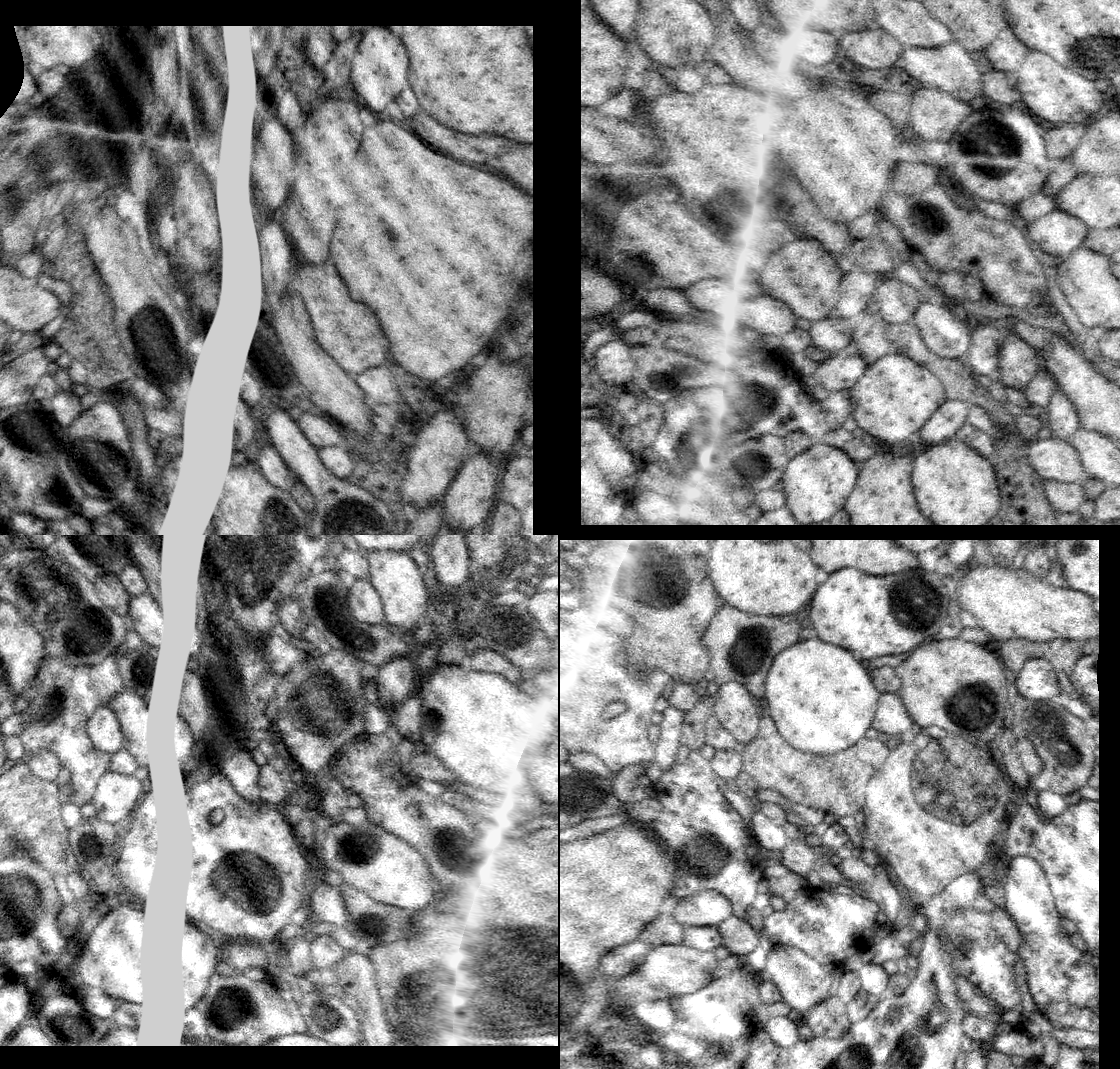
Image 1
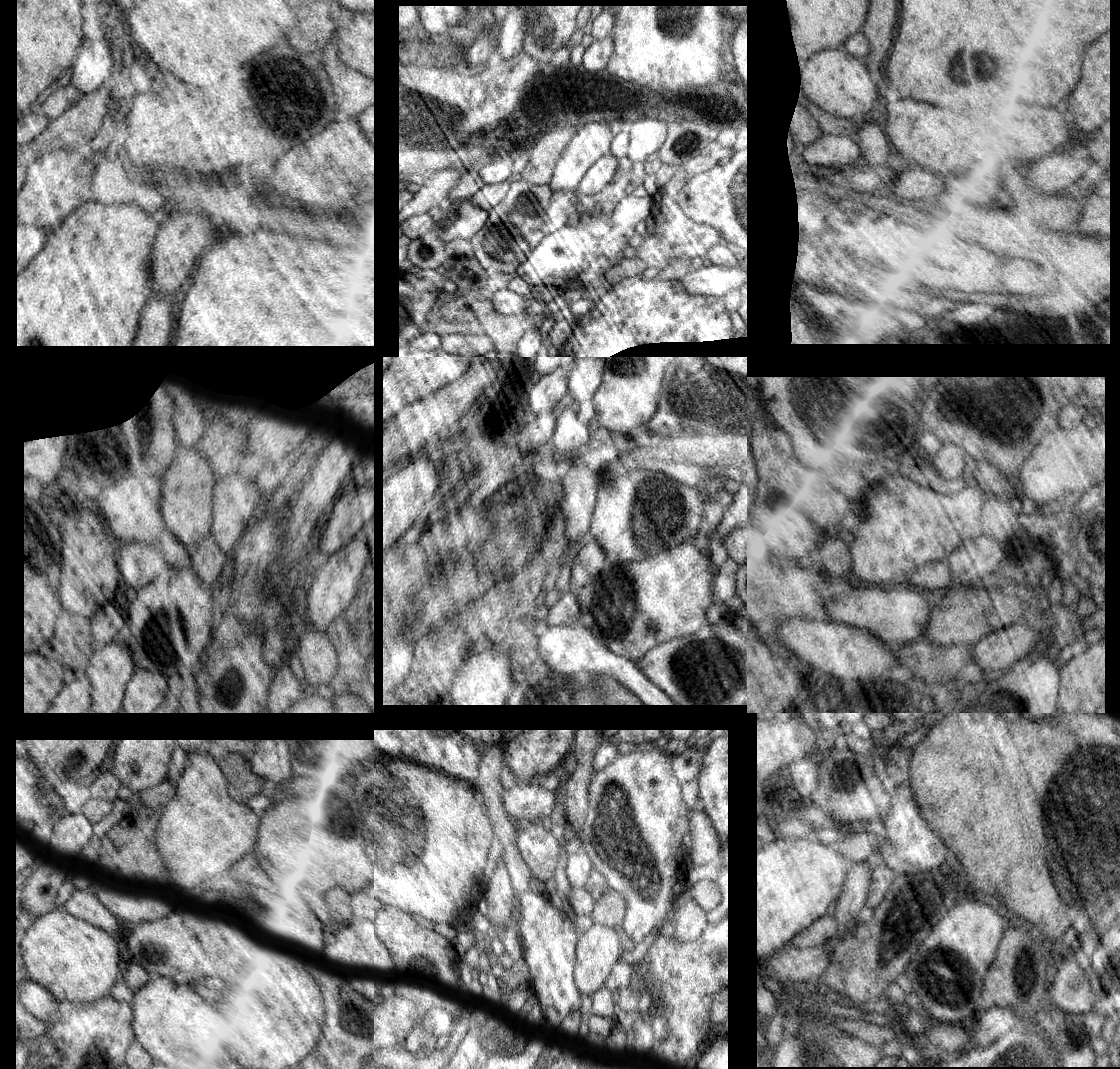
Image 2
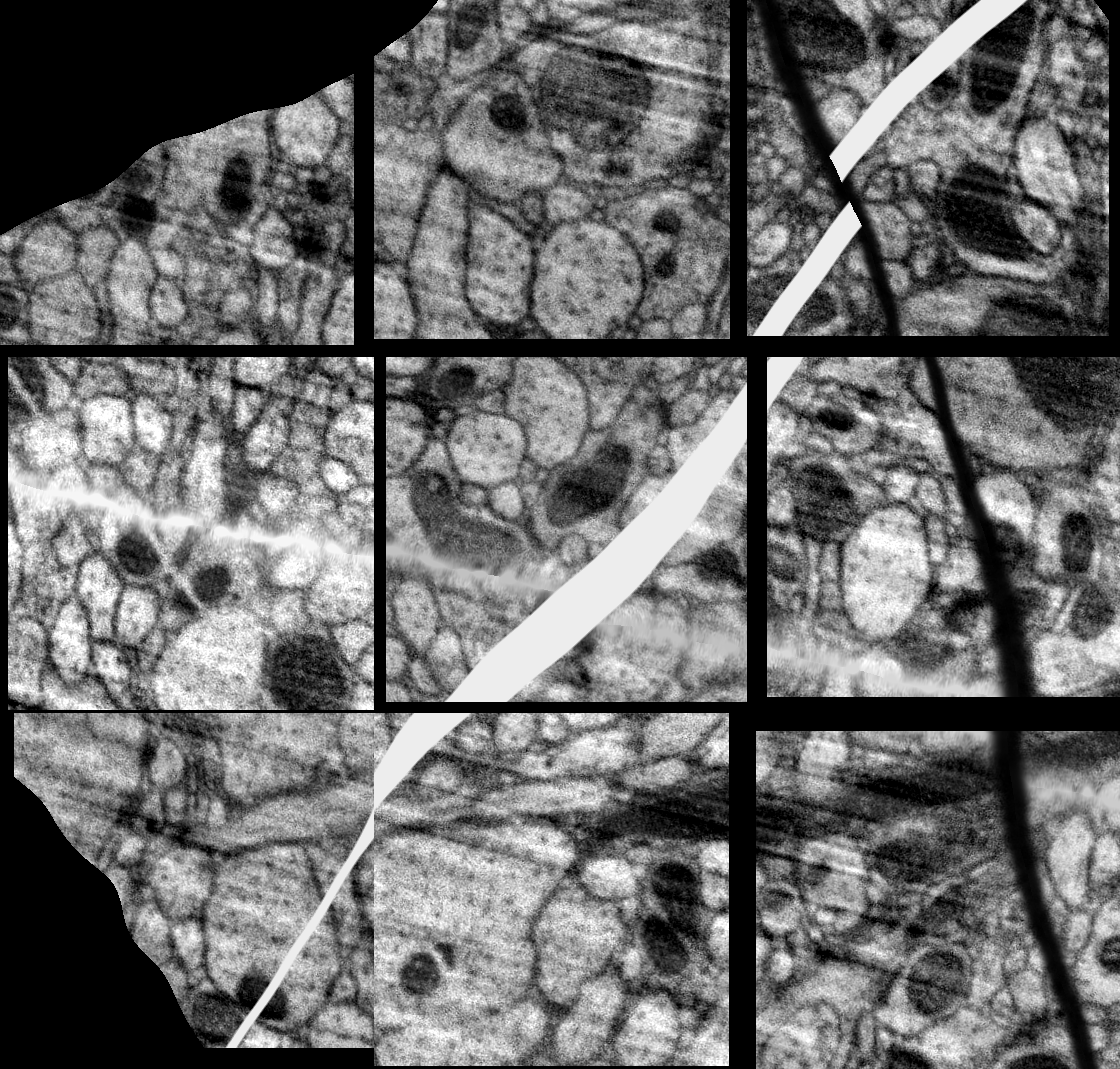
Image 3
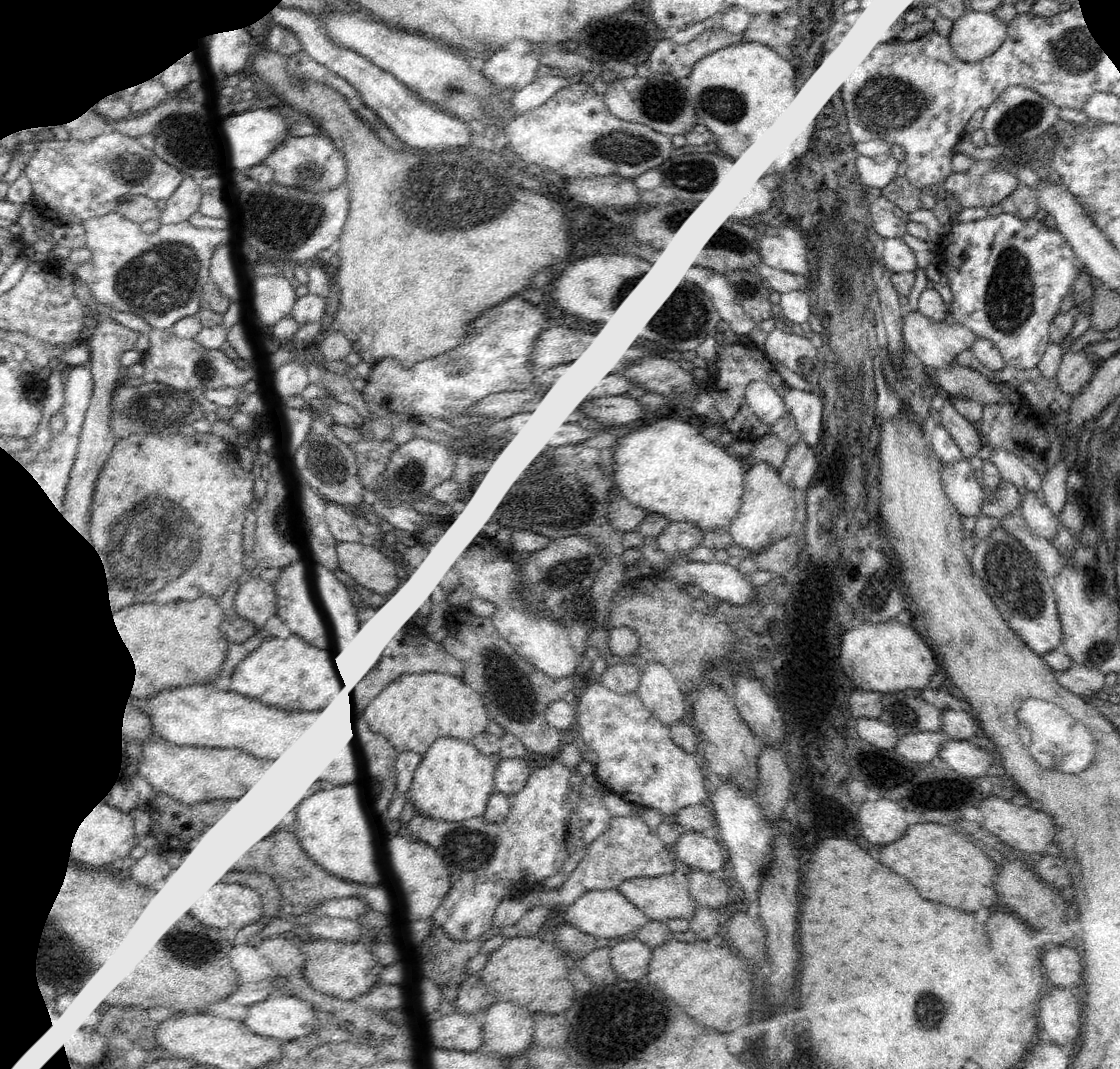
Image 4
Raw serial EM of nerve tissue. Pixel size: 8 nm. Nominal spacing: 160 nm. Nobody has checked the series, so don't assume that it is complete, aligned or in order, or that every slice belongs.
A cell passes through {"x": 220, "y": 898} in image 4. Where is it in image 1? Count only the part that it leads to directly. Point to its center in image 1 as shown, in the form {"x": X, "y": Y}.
{"x": 1055, "y": 460}

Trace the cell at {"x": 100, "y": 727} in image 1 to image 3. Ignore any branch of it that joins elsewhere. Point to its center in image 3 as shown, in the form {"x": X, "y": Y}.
{"x": 1107, "y": 863}

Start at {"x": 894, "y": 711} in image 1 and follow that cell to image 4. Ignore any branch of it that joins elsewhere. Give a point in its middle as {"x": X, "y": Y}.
{"x": 254, "y": 600}

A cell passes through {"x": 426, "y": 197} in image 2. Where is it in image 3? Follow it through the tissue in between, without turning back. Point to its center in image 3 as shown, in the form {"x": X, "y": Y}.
{"x": 988, "y": 977}

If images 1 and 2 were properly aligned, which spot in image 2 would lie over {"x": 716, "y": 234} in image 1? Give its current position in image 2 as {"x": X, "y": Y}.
{"x": 321, "y": 131}

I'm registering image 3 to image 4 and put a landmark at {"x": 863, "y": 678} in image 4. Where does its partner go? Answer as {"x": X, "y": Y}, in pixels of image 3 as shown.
{"x": 792, "y": 866}

